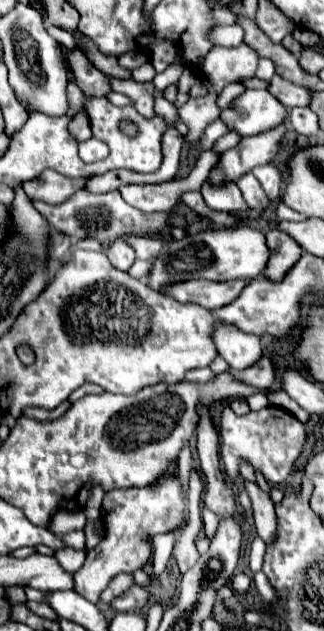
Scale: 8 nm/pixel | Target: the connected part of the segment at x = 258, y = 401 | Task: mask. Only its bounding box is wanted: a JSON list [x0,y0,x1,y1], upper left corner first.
[246,392,270,410]

